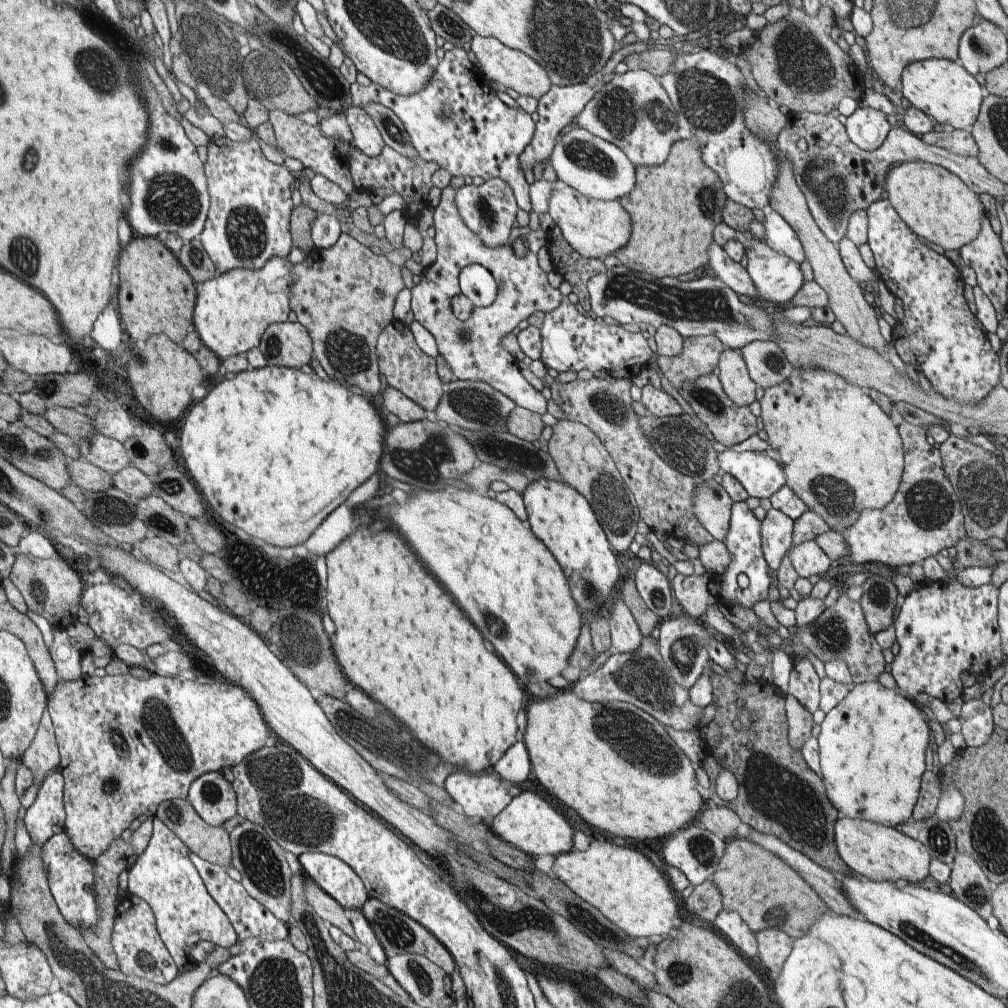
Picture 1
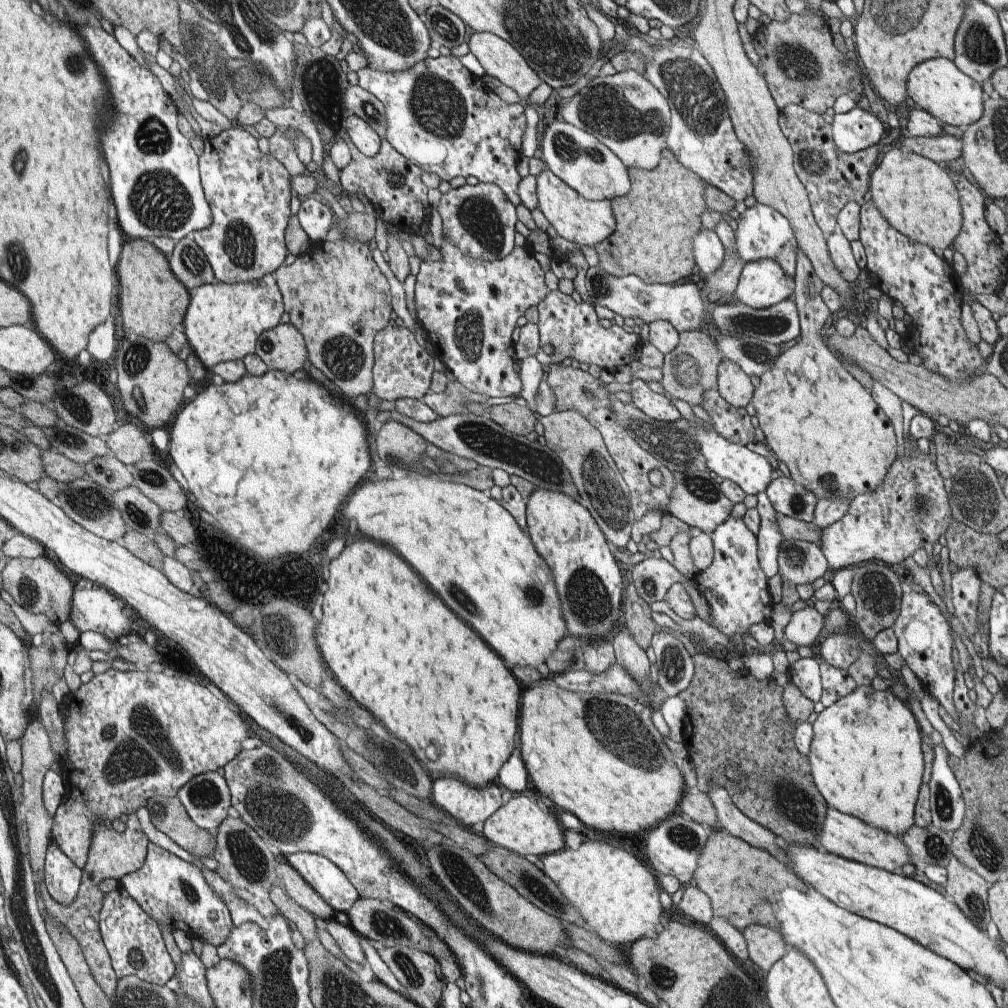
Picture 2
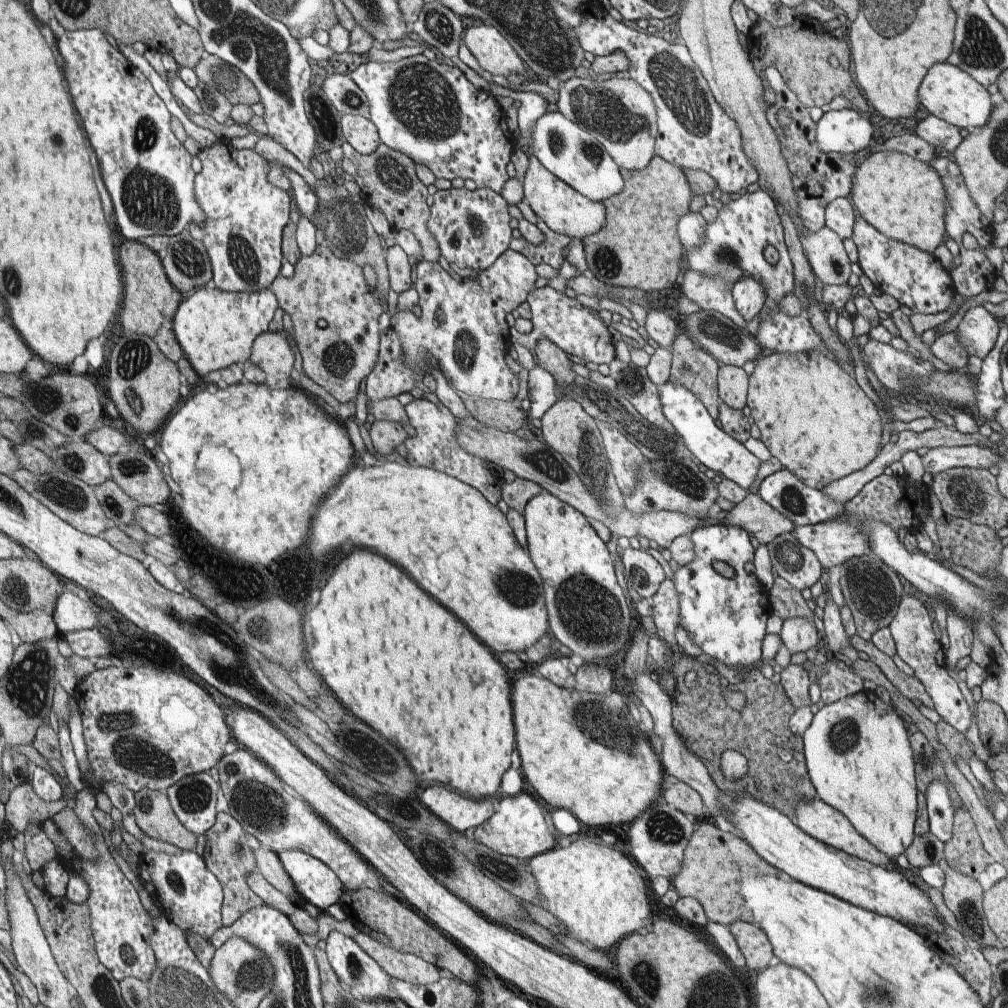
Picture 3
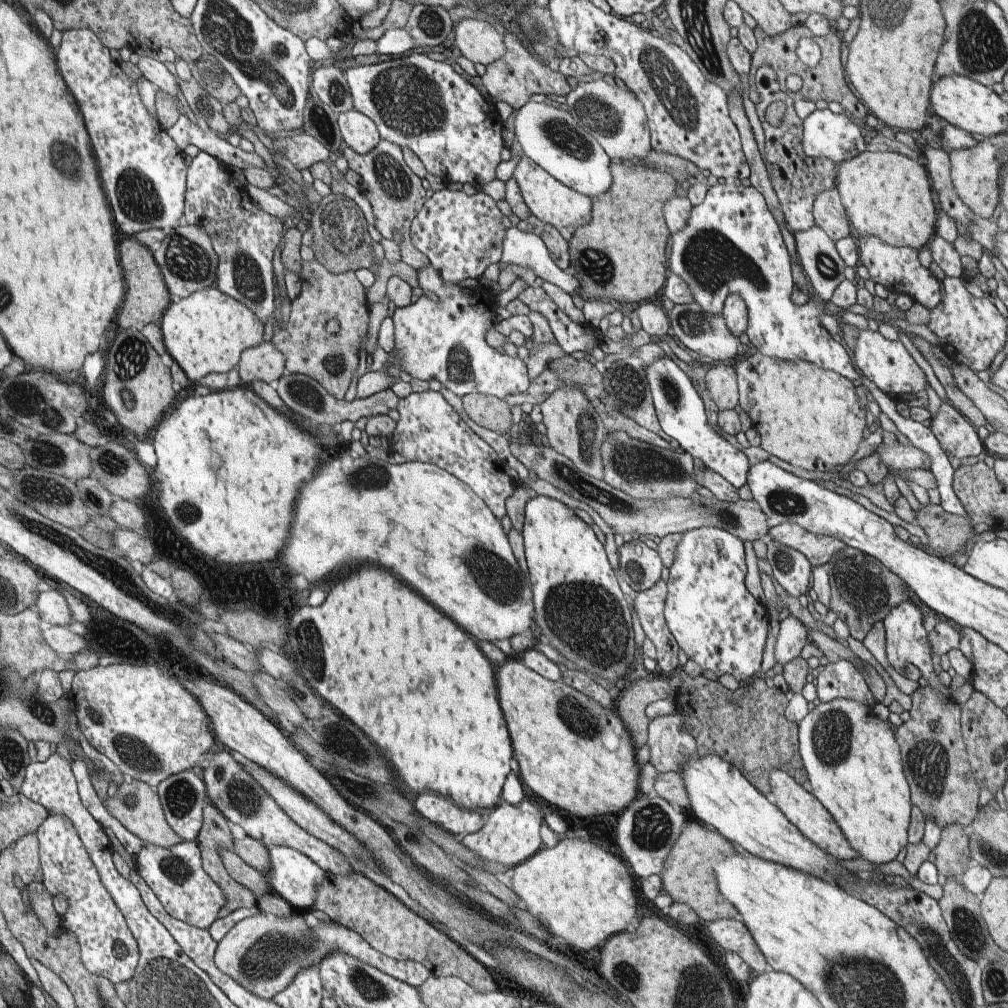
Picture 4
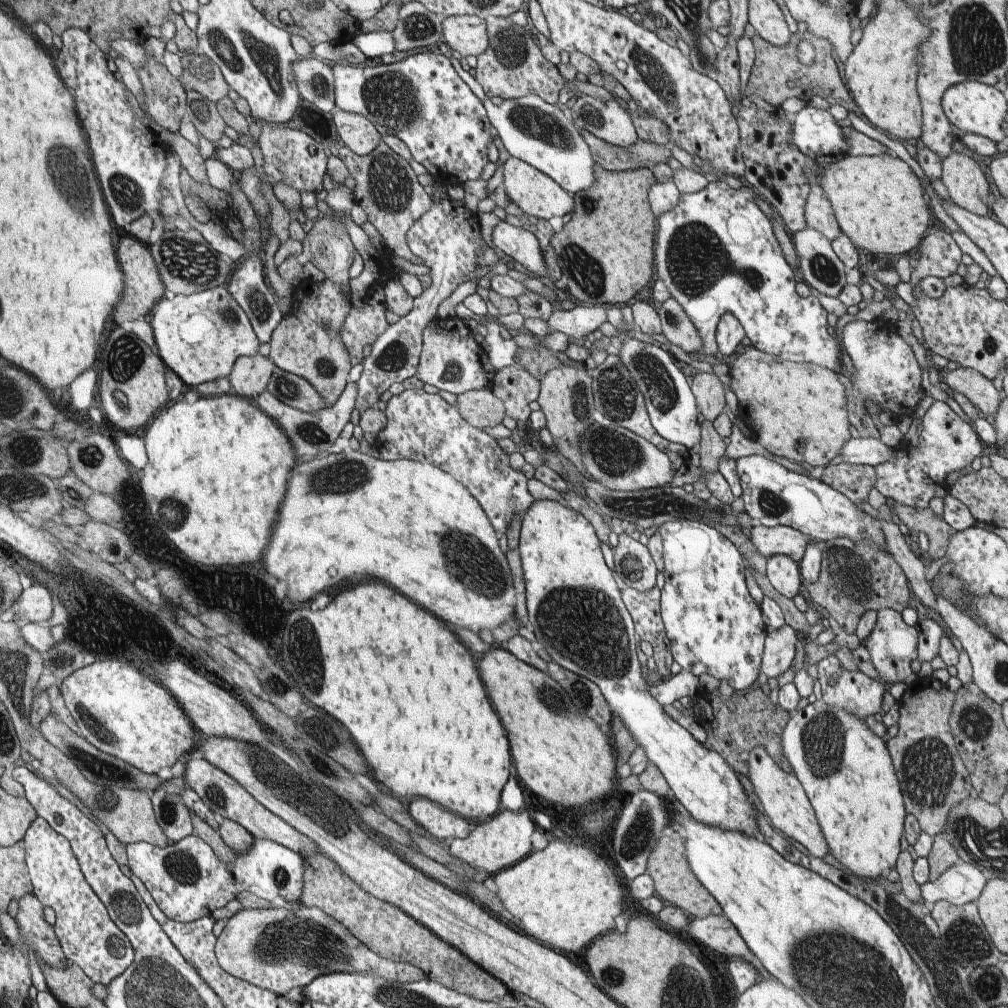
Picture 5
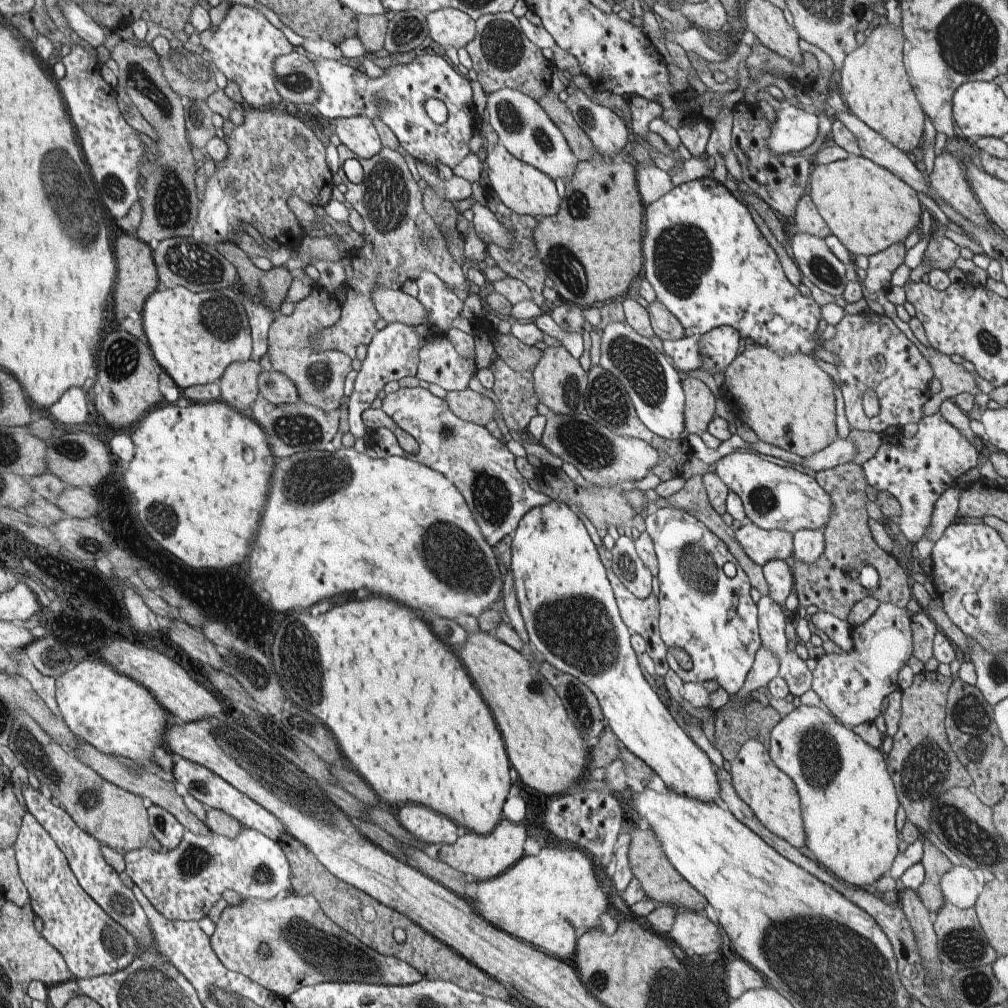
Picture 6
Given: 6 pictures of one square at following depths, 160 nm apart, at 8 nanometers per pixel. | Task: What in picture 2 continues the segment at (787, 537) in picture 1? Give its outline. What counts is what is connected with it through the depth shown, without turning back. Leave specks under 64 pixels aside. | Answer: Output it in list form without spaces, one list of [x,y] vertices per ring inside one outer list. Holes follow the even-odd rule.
[[[765,492],[757,494],[758,504],[756,506],[760,518],[760,529],[756,536],[758,539],[758,558],[762,570],[769,579],[779,573],[778,557],[780,545],[786,539],[781,533],[777,517],[781,514],[774,510],[768,495]]]

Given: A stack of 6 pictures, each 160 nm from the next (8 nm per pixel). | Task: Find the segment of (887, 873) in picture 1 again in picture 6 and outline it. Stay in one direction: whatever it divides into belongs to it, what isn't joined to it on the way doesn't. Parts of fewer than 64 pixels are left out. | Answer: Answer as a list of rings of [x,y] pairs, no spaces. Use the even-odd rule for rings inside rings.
[[[748,739],[740,746],[730,767],[738,796],[750,806],[758,820],[772,834],[783,838],[797,849],[807,846],[799,792],[794,781],[774,764],[768,748],[756,739]]]

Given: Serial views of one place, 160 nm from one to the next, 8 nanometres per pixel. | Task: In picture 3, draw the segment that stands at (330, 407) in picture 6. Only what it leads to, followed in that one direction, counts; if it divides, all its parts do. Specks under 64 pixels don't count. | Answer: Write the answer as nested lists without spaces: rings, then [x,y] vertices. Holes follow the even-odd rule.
[[[319,244],[309,257],[301,256],[294,275],[278,275],[270,289],[279,298],[282,312],[292,319],[295,341],[302,356],[304,372],[318,386],[325,388],[338,402],[348,403],[360,388],[360,382],[376,368],[378,358],[378,318],[384,312],[380,294],[366,284],[358,263],[333,254],[328,244]]]

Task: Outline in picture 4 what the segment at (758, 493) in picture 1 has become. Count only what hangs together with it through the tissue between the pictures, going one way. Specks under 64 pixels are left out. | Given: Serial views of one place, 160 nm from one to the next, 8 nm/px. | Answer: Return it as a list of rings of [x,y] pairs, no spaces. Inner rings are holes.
[[[667,356],[645,366],[655,411],[662,430],[693,458],[700,458],[708,469],[722,475],[739,489],[747,483],[749,468],[746,454],[718,434],[717,427],[708,420],[705,404],[691,378]]]

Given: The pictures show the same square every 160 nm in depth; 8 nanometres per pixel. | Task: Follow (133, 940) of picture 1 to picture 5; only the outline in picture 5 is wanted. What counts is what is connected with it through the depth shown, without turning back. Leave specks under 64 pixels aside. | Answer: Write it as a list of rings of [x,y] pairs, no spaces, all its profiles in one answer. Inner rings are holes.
[[[42,817],[30,825],[22,842],[33,884],[32,893],[44,907],[54,909],[56,923],[53,926],[66,958],[74,961],[90,980],[109,985],[133,964],[135,950],[128,936],[110,918],[105,903],[89,885],[71,842]]]

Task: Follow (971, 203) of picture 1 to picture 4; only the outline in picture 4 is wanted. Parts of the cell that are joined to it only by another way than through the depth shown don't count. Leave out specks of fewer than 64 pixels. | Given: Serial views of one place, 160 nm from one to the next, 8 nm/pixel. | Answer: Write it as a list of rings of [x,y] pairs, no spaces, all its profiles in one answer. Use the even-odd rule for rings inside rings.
[[[892,151],[870,152],[838,165],[835,188],[840,193],[853,235],[872,235],[895,247],[912,247],[919,251],[928,246],[936,234],[937,206],[933,197],[931,179],[923,162]]]

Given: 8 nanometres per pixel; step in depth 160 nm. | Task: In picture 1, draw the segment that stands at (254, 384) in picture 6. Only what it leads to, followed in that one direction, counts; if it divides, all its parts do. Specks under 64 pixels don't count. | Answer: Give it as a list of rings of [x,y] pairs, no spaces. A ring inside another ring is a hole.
[[[298,321],[270,325],[258,348],[268,365],[306,369],[312,358],[309,330]]]

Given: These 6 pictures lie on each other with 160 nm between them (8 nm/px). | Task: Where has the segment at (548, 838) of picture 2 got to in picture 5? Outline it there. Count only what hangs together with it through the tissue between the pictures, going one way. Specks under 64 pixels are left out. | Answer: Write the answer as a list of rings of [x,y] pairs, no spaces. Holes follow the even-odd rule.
[[[524,808],[521,811],[499,810],[491,817],[488,822],[482,821],[482,824],[473,827],[468,837],[454,839],[448,851],[476,870],[480,868],[494,876],[498,871],[520,862],[534,851],[530,836],[536,824],[533,816],[530,816]]]

